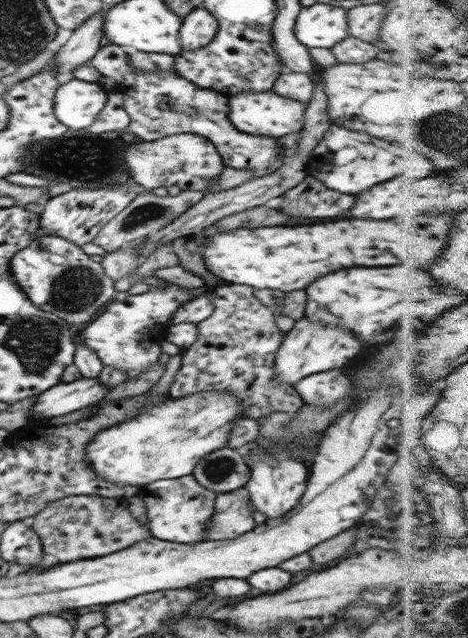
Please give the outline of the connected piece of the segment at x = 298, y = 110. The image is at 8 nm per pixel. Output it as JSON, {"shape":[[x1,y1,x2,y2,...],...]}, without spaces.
{"shape":[[273,91,233,95,229,99,229,107,231,107,229,119,241,133,261,135,261,137,281,137,281,135,297,131,301,127,301,119,305,113,305,105,301,101,279,97]]}

